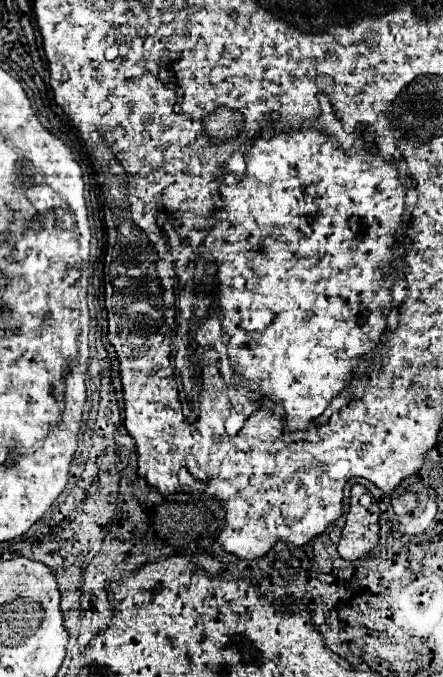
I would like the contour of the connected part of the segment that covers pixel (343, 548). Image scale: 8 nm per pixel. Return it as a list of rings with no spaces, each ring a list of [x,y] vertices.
[[[364,486],[352,488],[350,510],[346,516],[346,526],[342,530],[342,538],[338,542],[338,554],[344,560],[358,560],[366,552],[370,552],[380,540],[380,508],[372,504],[372,508],[362,508],[358,498],[366,494]]]

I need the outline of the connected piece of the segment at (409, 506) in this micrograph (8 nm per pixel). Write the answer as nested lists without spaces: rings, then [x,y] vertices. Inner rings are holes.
[[[400,494],[394,500],[390,500],[390,504],[396,514],[406,514],[418,506],[418,496],[416,494]]]

